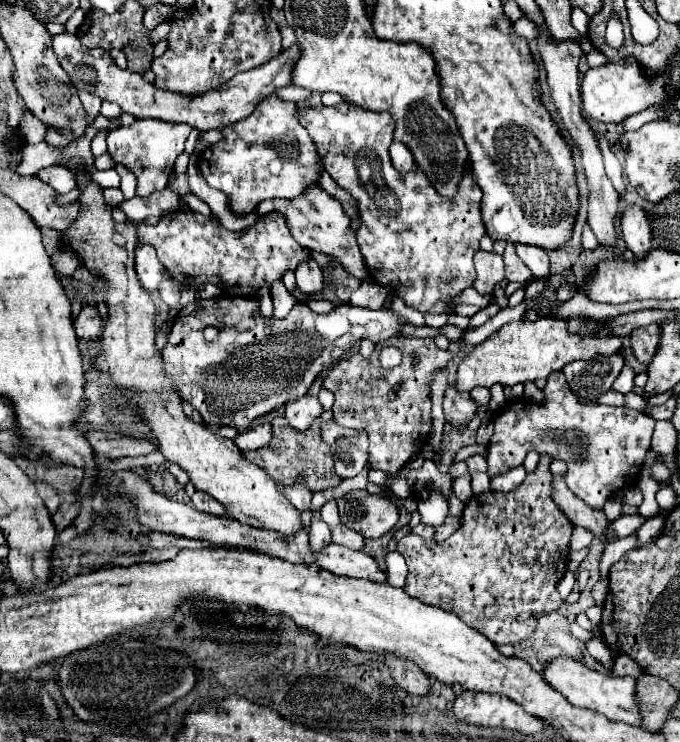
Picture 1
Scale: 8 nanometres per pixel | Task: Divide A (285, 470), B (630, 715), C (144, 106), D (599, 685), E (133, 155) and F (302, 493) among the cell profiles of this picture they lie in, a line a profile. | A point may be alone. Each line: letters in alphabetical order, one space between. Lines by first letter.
A
B D
C
E
F

